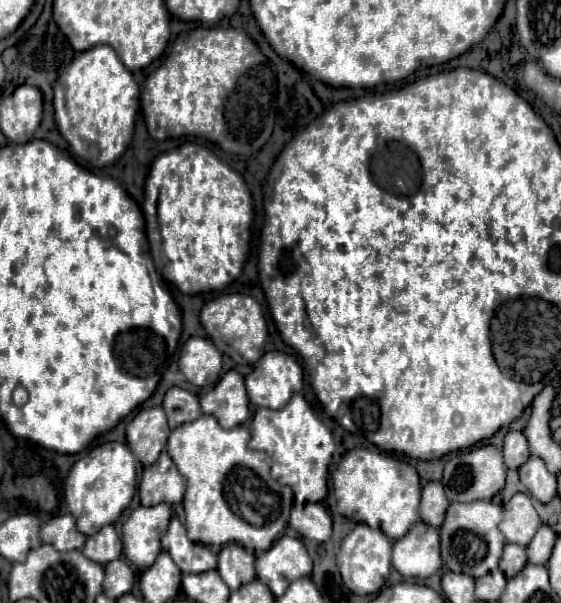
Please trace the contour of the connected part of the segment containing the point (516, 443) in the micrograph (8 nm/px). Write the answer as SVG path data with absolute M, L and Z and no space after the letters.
M508 432L506 438L504 438L504 464L508 468L520 468L528 456L530 456L530 450L528 450L528 440L522 432Z

